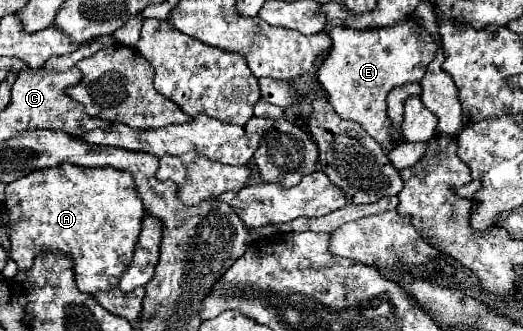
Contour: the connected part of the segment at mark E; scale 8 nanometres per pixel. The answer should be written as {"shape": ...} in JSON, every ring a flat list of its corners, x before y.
{"shape":[[402,21,384,29,332,29,332,51,320,67,318,81,328,93,328,101,342,119,358,121,384,151,404,143,400,131,392,131,386,117,386,95,400,85,420,81,428,63,436,57,434,37,416,21]]}

